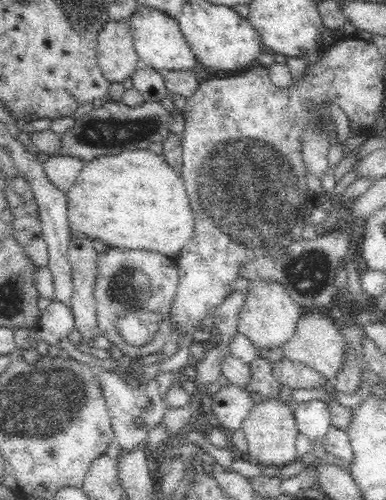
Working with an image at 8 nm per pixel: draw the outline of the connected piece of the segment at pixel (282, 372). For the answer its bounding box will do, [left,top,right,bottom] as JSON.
[272,356,327,389]

